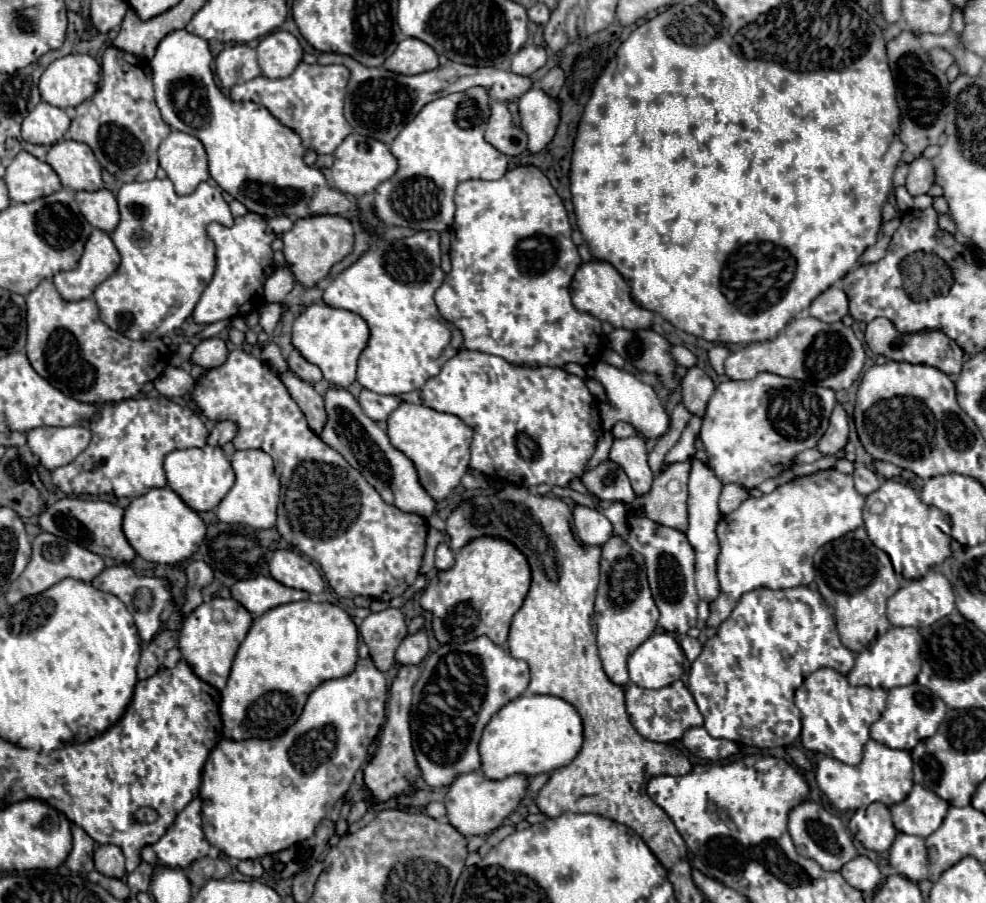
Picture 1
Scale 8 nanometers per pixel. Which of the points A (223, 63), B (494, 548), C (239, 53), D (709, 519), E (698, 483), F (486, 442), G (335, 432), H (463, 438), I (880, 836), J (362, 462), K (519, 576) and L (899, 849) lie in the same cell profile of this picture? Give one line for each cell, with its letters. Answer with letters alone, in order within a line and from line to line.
A C
B K
D E
F
G J
H
I
L

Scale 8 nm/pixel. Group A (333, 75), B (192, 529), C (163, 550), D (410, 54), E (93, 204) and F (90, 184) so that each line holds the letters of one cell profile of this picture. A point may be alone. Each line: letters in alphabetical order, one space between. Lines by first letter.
A
B C
D
E
F

